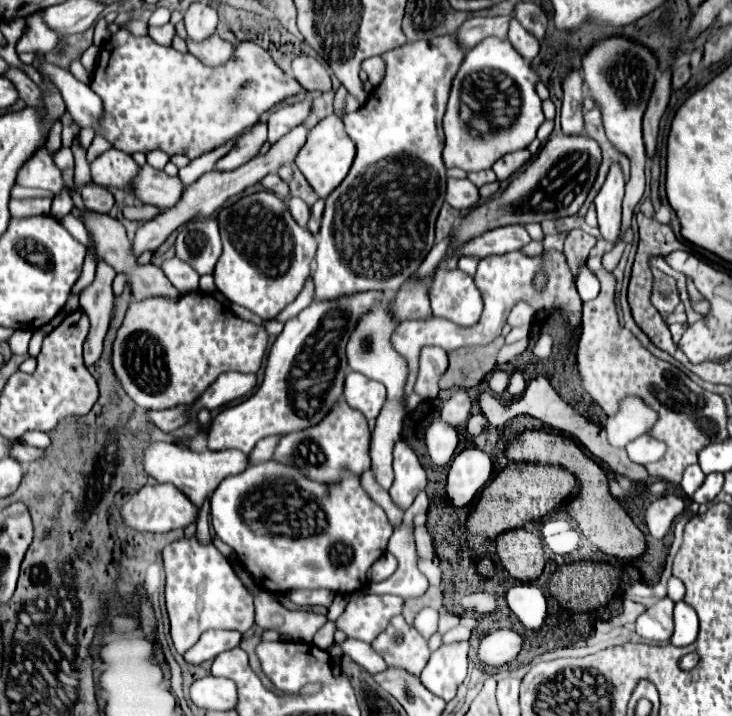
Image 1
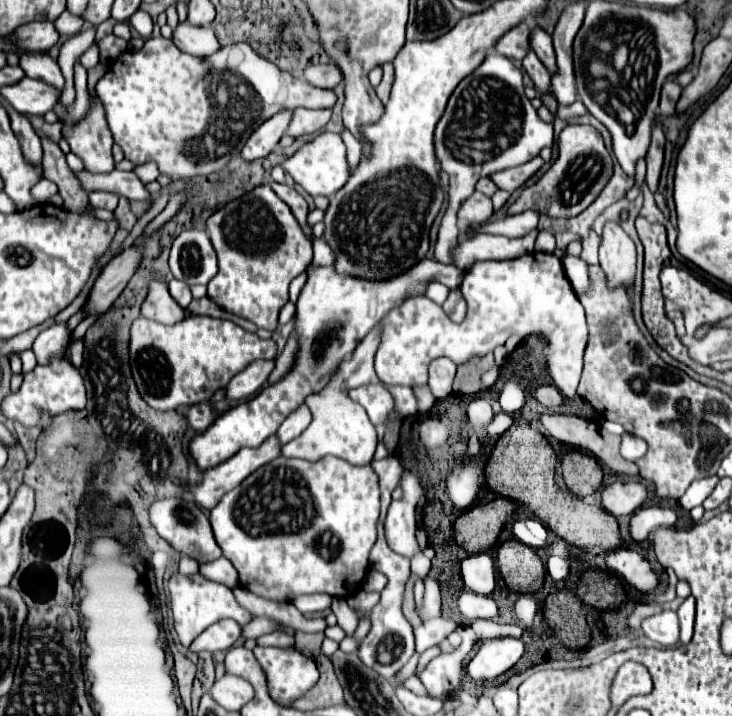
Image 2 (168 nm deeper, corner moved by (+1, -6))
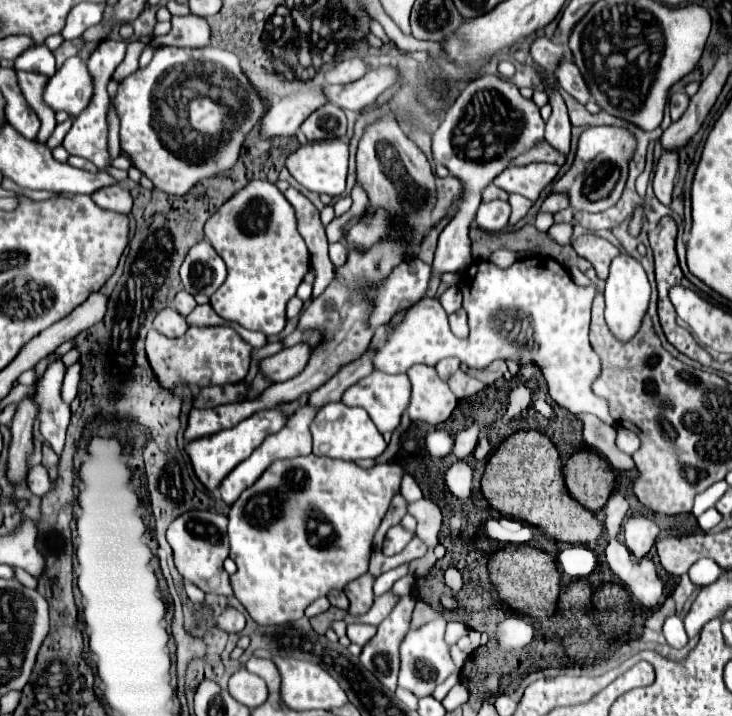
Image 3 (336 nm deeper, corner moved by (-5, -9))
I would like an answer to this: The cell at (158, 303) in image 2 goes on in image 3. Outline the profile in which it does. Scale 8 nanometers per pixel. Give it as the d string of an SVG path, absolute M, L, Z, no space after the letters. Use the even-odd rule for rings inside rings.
M173 308L161 310L161 312L155 316L153 326L157 328L157 332L165 334L167 338L179 338L179 336L183 336L183 334L187 332L187 328L189 328L187 322L185 322L185 318L183 318L177 310L173 310Z

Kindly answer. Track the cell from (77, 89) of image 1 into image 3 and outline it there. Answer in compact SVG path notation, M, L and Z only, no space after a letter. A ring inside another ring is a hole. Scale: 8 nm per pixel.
M33 44L15 60L15 70L41 72L45 76L55 74L55 58L45 44Z

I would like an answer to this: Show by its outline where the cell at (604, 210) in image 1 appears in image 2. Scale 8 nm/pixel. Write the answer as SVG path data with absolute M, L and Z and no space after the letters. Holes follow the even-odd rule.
M607 221L603 225L599 261L607 273L611 287L627 287L635 277L635 243L621 229L619 221Z

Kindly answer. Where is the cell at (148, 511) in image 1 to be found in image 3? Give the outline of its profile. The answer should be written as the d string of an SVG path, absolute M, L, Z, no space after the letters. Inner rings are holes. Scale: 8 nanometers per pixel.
M193 510L187 512L185 516L179 516L173 520L173 524L167 530L167 542L173 548L173 558L175 558L175 568L179 574L199 586L203 592L213 592L213 594L223 594L229 596L233 594L231 584L229 584L229 574L223 570L223 562L229 556L229 538L227 538L227 516L217 514L217 512L201 512Z

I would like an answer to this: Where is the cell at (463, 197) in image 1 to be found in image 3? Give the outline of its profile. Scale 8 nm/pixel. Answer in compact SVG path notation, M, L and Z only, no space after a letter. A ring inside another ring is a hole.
M493 200L493 202L483 202L477 210L475 222L483 228L483 230L503 230L509 222L511 216L511 206L509 202L501 202L501 200Z

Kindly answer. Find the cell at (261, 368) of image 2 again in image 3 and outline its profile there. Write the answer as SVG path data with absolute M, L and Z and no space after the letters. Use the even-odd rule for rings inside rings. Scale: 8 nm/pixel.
M299 342L291 348L285 348L273 356L261 360L259 368L273 382L285 382L285 380L297 376L297 372L301 372L305 368L305 364L309 362L309 354L311 354L311 346L305 342Z

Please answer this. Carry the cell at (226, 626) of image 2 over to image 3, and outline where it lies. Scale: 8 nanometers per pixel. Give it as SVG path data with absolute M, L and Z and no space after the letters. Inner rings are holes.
M227 606L219 616L217 616L217 626L223 628L225 632L241 632L245 628L245 616L237 610Z

